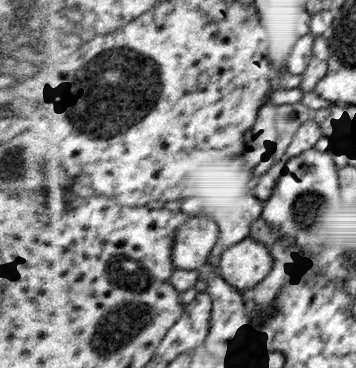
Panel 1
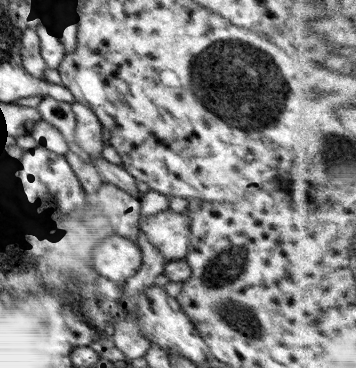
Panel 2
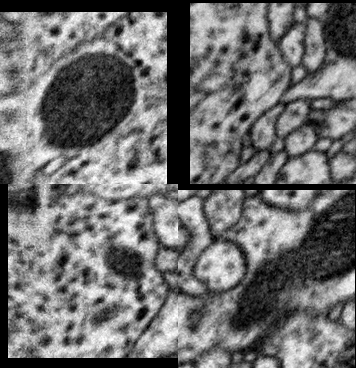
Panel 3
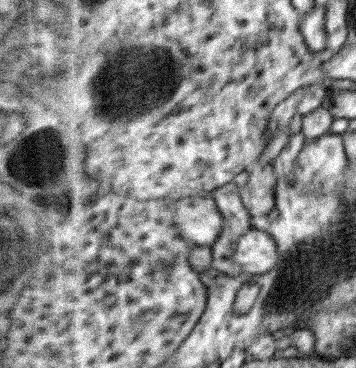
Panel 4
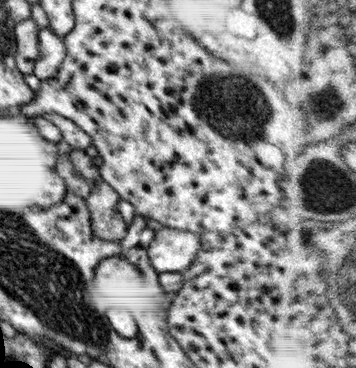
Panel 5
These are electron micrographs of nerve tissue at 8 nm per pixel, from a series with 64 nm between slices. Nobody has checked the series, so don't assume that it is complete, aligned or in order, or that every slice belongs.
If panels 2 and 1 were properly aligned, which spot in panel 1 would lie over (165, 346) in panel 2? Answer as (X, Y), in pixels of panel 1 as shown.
(193, 352)

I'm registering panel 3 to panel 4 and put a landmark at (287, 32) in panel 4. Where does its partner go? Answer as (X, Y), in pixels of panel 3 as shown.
(264, 45)

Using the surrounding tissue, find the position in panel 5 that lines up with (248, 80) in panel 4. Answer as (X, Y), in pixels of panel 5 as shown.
(121, 103)

